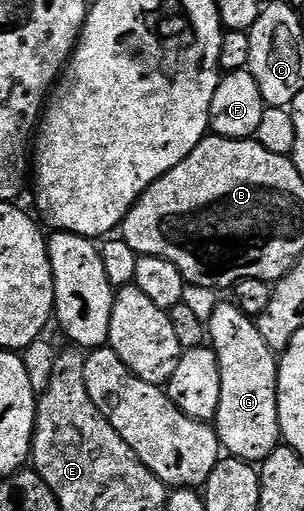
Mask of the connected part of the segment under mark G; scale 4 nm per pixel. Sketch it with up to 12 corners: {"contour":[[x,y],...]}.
{"contour":[[233,302],[206,321],[228,457],[280,447],[279,360]]}

